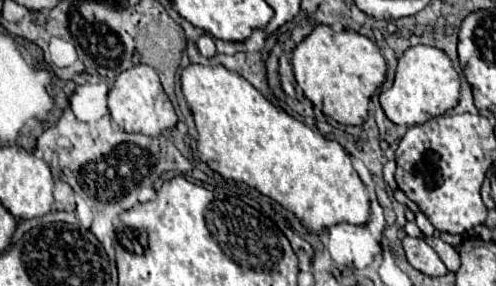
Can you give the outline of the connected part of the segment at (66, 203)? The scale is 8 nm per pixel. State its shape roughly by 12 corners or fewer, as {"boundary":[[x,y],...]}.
{"boundary":[[56,180],[54,200],[58,210],[72,212],[74,192]]}

